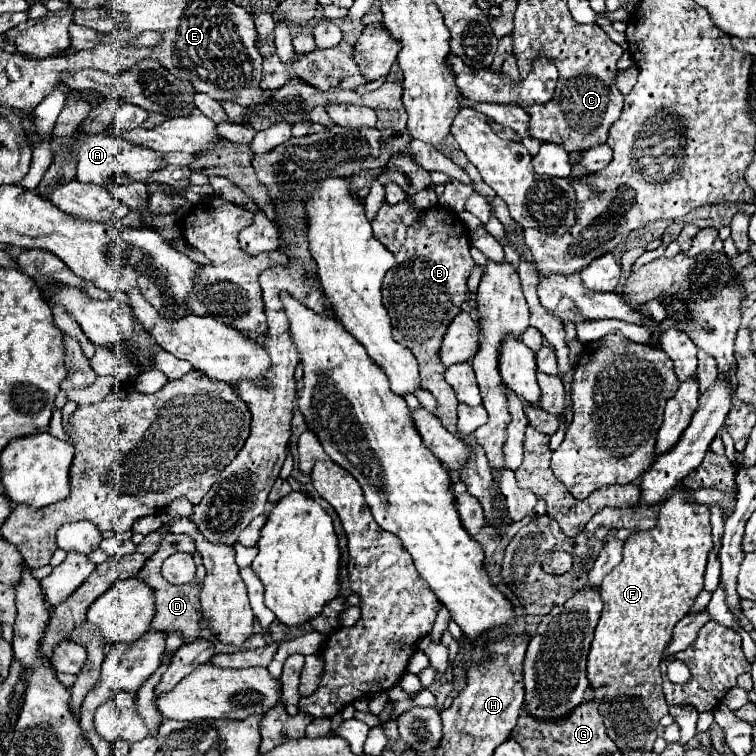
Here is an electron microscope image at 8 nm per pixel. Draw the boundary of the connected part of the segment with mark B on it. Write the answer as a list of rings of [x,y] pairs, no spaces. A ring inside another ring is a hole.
[[[405,198],[399,204],[383,202],[375,218],[371,220],[377,240],[385,244],[395,256],[395,266],[387,272],[383,282],[383,304],[391,316],[393,336],[399,344],[407,346],[419,360],[421,386],[437,398],[437,416],[449,432],[455,434],[457,424],[457,398],[453,388],[443,380],[445,366],[437,356],[437,348],[449,320],[457,316],[461,304],[469,298],[467,278],[471,274],[473,258],[469,254],[469,234],[459,216],[443,206],[419,210]],[[407,212],[417,212],[417,220],[411,226],[403,224]]]

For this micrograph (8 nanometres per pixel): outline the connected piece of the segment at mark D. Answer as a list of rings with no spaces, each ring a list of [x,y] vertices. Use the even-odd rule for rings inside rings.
[[[167,534],[163,540],[161,540],[161,548],[145,562],[143,570],[137,574],[137,580],[145,582],[147,586],[151,586],[151,590],[155,592],[155,618],[151,622],[151,628],[157,630],[157,632],[181,632],[183,638],[185,638],[185,644],[187,642],[193,642],[199,638],[201,634],[201,626],[205,622],[203,618],[203,612],[201,612],[201,602],[199,602],[199,592],[201,592],[201,584],[203,584],[203,578],[205,578],[205,566],[201,564],[201,558],[195,554],[195,548],[193,548],[193,540],[185,534]],[[175,552],[191,552],[195,556],[195,564],[197,564],[197,576],[193,582],[189,584],[181,584],[181,586],[173,586],[169,584],[163,576],[161,576],[161,564],[167,556],[175,554]]]

